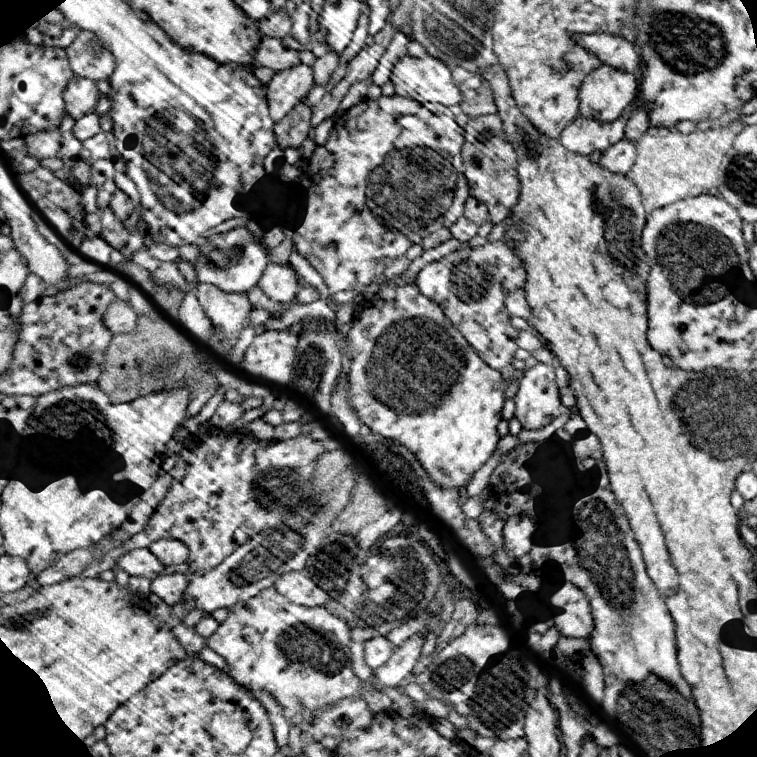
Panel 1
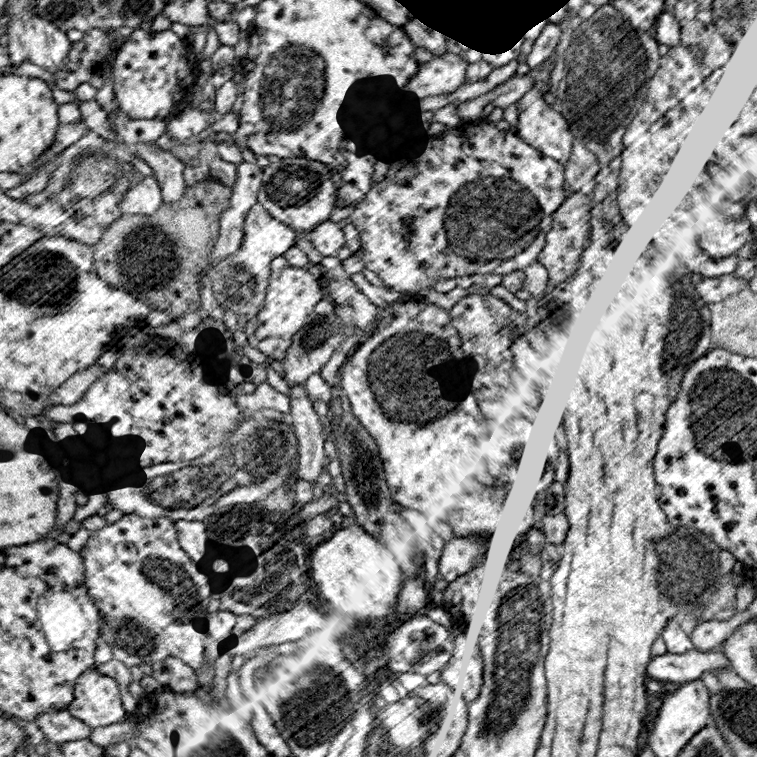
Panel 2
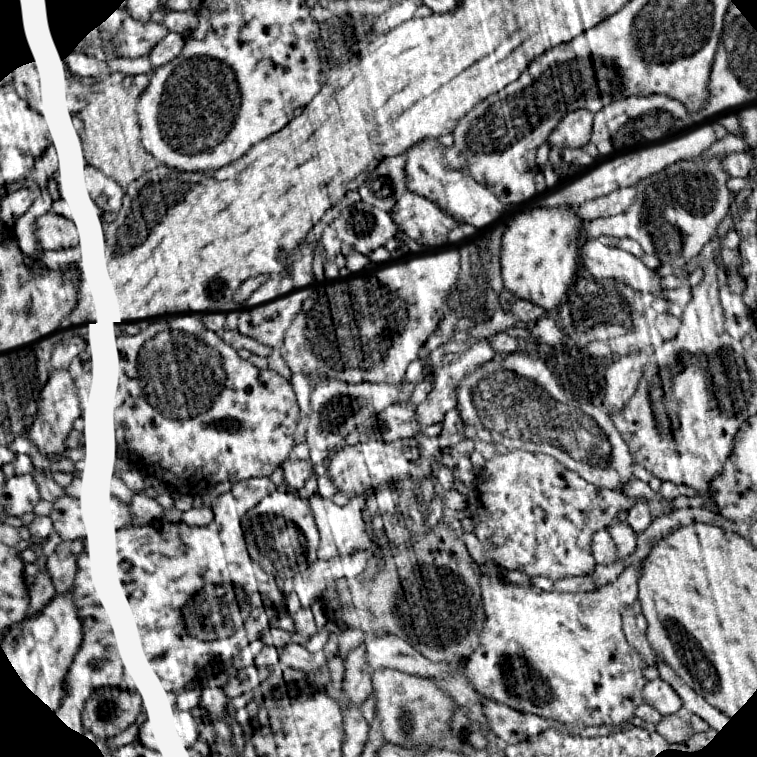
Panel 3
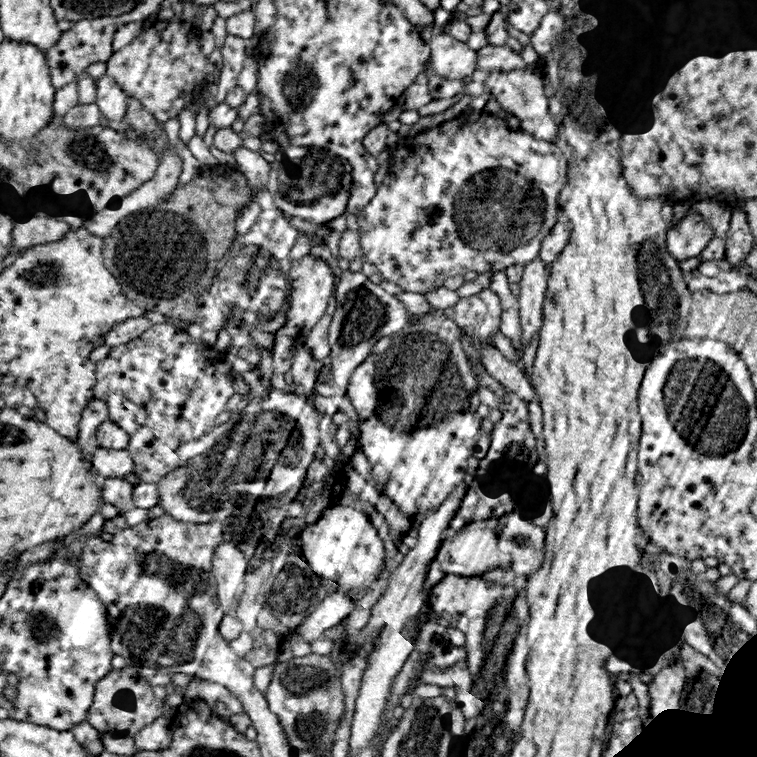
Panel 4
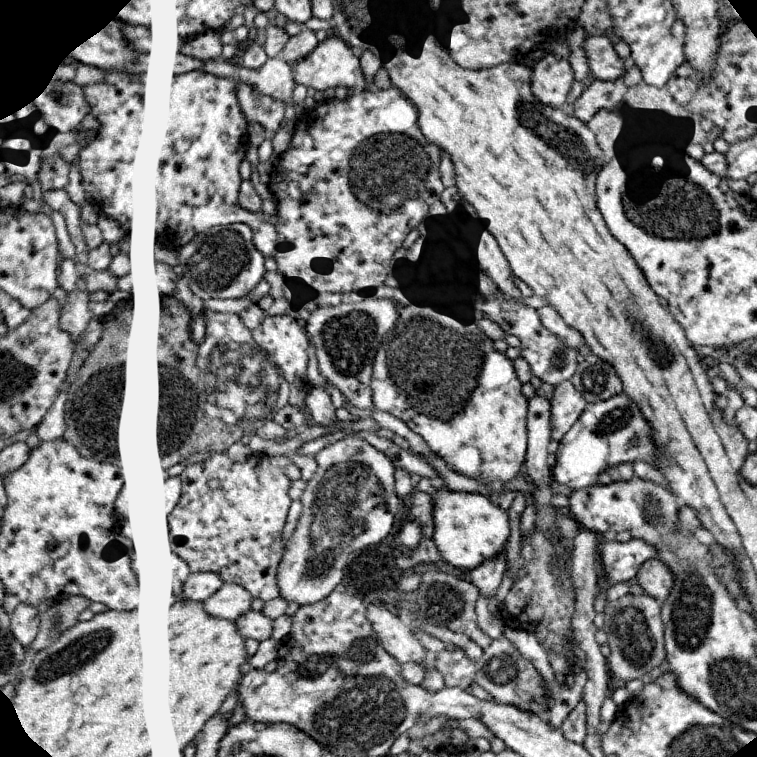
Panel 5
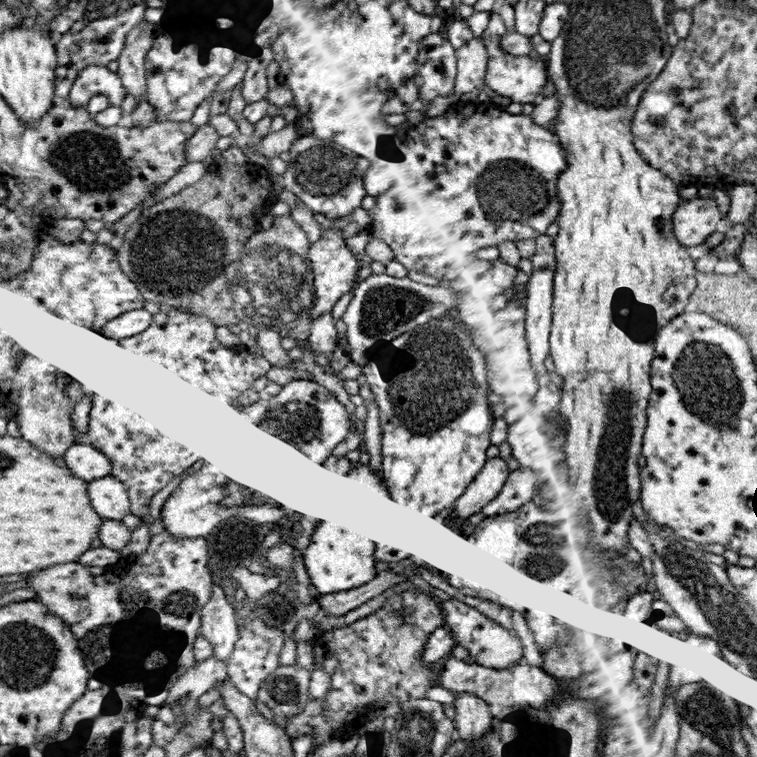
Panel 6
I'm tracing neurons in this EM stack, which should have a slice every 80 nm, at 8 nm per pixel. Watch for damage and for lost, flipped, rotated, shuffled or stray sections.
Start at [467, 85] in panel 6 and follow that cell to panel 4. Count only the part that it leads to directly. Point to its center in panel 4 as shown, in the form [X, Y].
[453, 60]

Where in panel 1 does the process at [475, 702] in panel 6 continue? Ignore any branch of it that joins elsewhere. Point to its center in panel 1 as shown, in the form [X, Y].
[575, 617]

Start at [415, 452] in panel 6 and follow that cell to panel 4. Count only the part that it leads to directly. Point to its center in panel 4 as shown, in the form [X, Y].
[416, 398]

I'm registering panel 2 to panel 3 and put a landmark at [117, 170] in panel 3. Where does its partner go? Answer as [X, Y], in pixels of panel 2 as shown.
[730, 310]

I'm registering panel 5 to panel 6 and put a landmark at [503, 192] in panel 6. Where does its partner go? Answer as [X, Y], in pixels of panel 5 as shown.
[381, 175]

